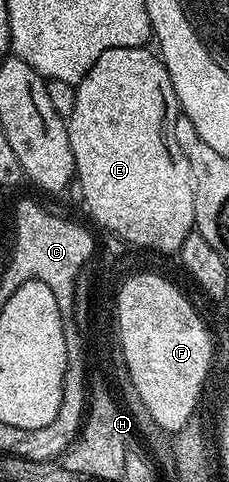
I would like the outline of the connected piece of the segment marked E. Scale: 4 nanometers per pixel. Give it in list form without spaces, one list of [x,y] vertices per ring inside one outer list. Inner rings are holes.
[[[137,46],[136,48],[112,48],[108,52],[104,52],[104,56],[100,56],[100,60],[96,60],[96,64],[92,64],[92,68],[84,76],[84,80],[79,82],[75,89],[75,108],[73,108],[66,124],[66,131],[68,132],[68,144],[72,144],[72,156],[74,157],[74,173],[76,175],[76,186],[82,189],[82,198],[86,201],[86,206],[90,209],[90,214],[103,226],[104,231],[109,232],[118,238],[122,238],[131,247],[147,246],[150,250],[174,250],[174,252],[181,251],[184,240],[195,229],[194,224],[194,177],[192,176],[192,168],[188,168],[188,159],[184,156],[184,152],[180,152],[180,144],[176,144],[176,132],[174,125],[176,120],[180,117],[180,107],[178,104],[178,97],[172,88],[172,80],[168,76],[165,64],[162,63],[161,57],[153,49],[143,48]]]

